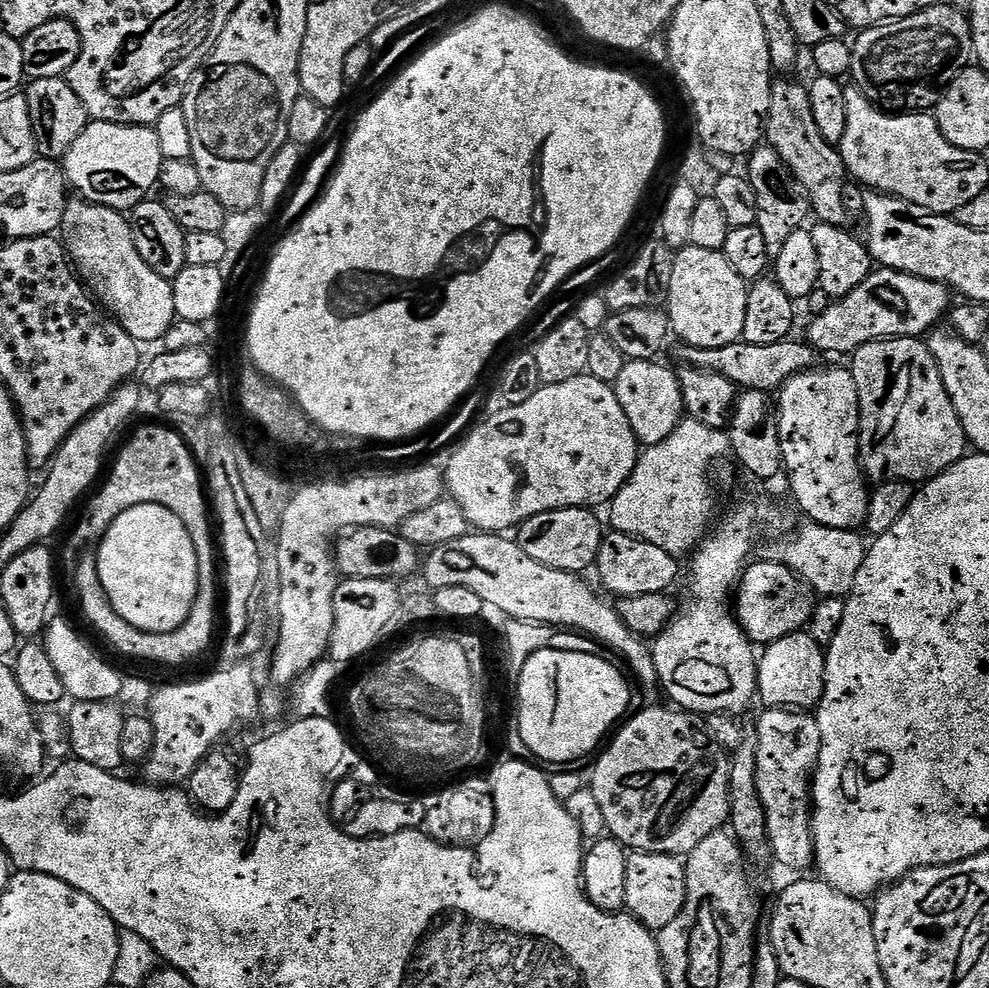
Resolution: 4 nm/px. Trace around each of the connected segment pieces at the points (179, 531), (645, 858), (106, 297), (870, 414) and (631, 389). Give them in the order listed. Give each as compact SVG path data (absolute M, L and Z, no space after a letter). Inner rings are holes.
M160 504L134 506L126 510L126 514L118 514L103 540L99 541L98 548L100 552L95 553L96 569L102 586L114 610L118 610L118 614L122 614L130 626L154 634L166 634L170 630L178 630L178 626L186 622L198 590L198 558L194 542L186 526L182 526L178 514Z
M632 852L626 862L625 909L640 923L645 924L654 934L670 926L686 902L685 861L679 856L654 854L653 852Z
M72 198L65 203L58 232L62 237L64 251L68 253L68 259L72 261L81 281L91 289L95 299L107 309L112 319L117 324L121 324L137 342L145 342L144 340L163 341L173 321L177 319L172 286L165 276L159 276L144 261L142 254L138 254L138 250L134 246L129 217L125 213L116 212L101 204L92 204L89 200Z
M899 336L897 340L875 340L851 353L850 371L858 386L860 403L860 464L865 477L876 484L905 480L913 486L923 485L941 476L966 454L966 437L962 422L946 394L935 354L923 339Z
M629 360L622 366L622 374L618 374L614 385L622 414L626 414L630 430L634 430L637 441L644 446L670 438L686 416L679 375L660 363L656 360Z

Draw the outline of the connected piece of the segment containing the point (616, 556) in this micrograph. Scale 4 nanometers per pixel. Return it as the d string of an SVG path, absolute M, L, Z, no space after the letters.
M609 531L600 543L594 572L600 575L605 593L613 592L616 598L627 598L642 594L667 593L668 587L675 582L676 575L680 572L680 564L681 561L677 557L666 554L666 550L661 550L659 546L621 532Z

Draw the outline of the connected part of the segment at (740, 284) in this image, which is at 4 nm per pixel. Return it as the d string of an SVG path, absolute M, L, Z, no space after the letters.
M687 247L674 255L674 274L666 311L671 331L689 348L721 348L737 343L743 334L749 285L726 262L723 252Z

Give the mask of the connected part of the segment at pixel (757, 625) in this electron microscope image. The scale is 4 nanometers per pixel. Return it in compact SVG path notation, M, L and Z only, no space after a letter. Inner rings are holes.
M773 558L749 563L734 592L734 615L741 630L756 646L767 646L807 629L818 596L794 570Z

